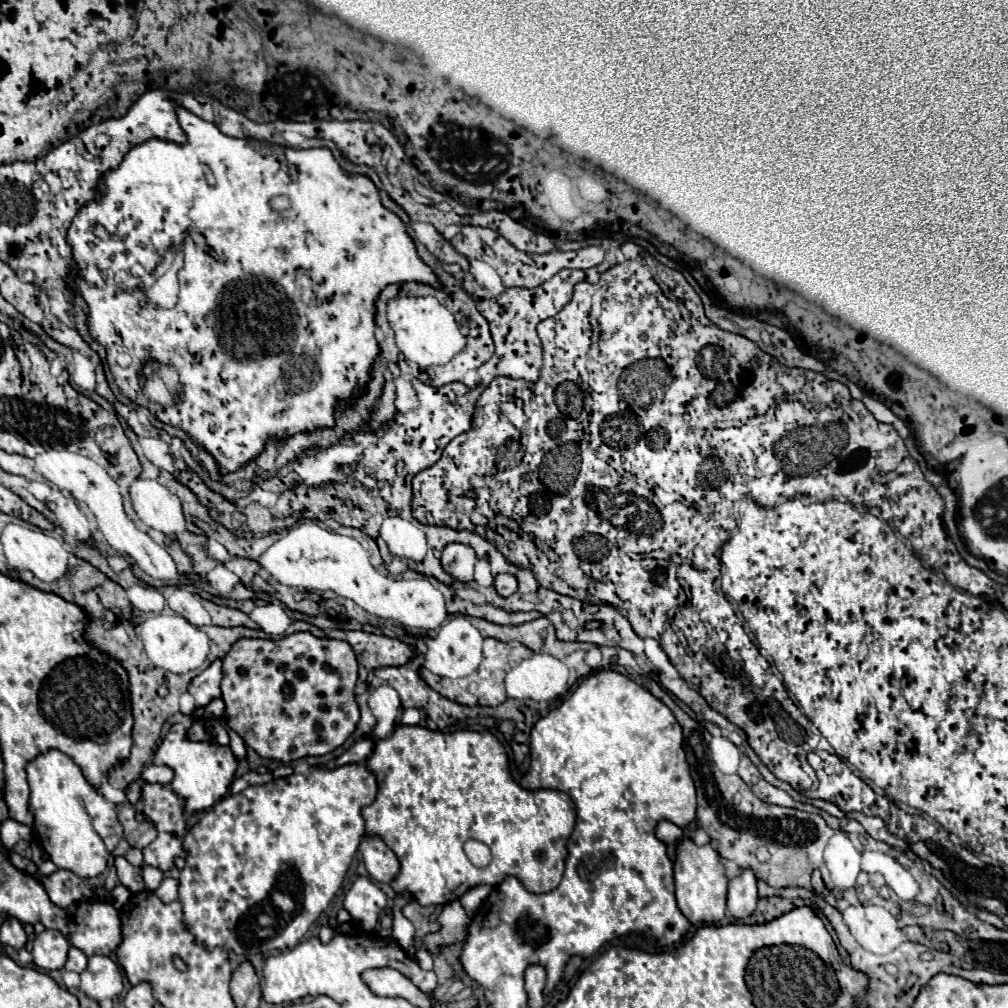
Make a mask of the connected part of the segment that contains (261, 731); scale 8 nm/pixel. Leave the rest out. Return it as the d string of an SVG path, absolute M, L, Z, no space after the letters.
M294 632L280 640L240 638L224 656L222 666L222 700L226 704L226 724L262 758L288 764L304 756L328 754L342 746L358 724L360 712L354 700L356 678L358 664L348 642L316 638L310 632Z

